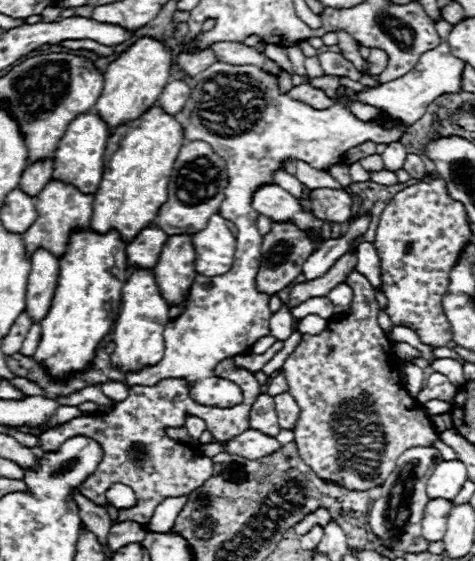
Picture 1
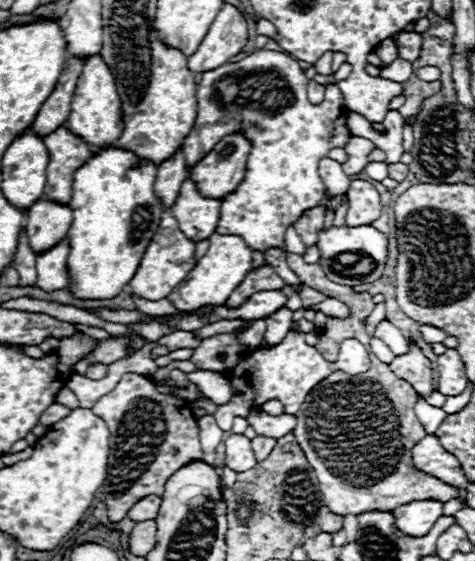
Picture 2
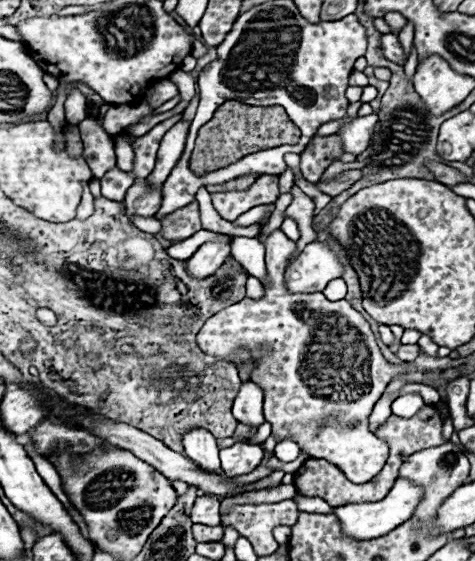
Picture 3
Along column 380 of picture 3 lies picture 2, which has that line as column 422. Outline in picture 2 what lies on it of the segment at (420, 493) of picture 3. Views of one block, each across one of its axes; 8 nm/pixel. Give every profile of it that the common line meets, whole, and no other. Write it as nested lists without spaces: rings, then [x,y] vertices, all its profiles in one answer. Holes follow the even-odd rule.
[[[412,500],[394,510],[396,526],[408,536],[424,536],[442,516],[440,500]]]

